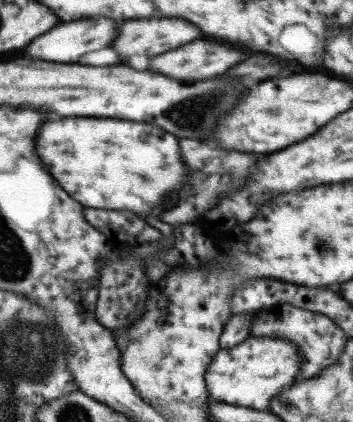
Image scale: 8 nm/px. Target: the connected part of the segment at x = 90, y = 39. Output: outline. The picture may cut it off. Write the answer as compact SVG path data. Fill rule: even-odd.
M97 18L97 20L79 20L79 22L67 22L51 28L49 32L37 36L37 40L31 40L29 46L25 48L25 54L35 58L35 60L45 60L45 62L77 62L79 56L101 50L109 46L111 38L115 38L115 22L107 18Z

